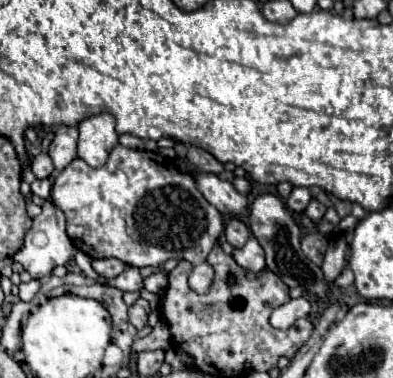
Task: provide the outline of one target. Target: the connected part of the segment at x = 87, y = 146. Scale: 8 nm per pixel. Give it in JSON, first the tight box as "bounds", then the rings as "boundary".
{"bounds":[78,113,118,167],"boundary":[[[110,113],[86,117],[78,125],[78,157],[84,159],[90,167],[102,167],[108,159],[108,153],[118,143],[118,133],[114,125],[116,123]]]}

